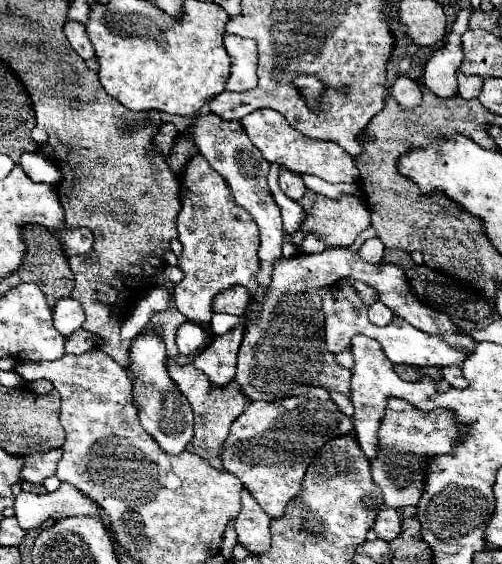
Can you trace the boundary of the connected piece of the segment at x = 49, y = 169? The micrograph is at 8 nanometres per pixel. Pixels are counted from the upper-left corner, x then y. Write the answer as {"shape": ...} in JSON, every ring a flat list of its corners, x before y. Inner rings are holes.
{"shape":[[24,153,20,159,20,167,28,173,32,181,38,181,38,183,58,185,62,179,58,165,52,159,40,157,38,153]]}

